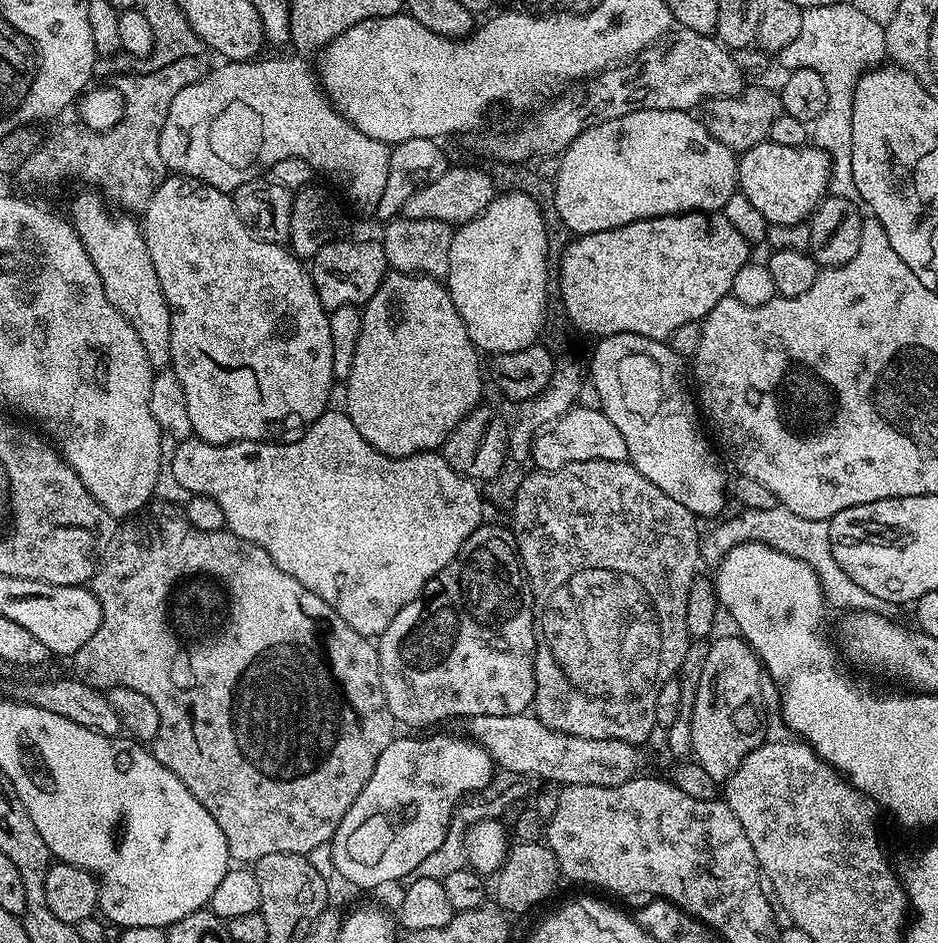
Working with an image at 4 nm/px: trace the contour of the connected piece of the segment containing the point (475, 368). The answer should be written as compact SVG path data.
M389 271L384 281L378 286L378 290L368 299L368 303L363 305L360 321L362 330L358 334L358 350L354 350L354 366L350 366L350 374L346 381L348 389L344 392L345 405L343 404L343 407L348 413L350 422L358 426L358 434L362 434L362 438L370 442L374 450L387 456L409 456L419 452L437 451L448 439L448 435L456 429L458 422L462 422L462 418L469 416L481 403L480 395L484 392L484 380L480 377L481 353L472 343L470 334L450 298L447 287L435 276L415 276L409 272Z

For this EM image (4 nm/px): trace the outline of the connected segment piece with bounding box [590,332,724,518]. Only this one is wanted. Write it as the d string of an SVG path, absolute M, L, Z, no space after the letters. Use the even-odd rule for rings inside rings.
M625 332L597 339L595 344L592 368L590 364L590 381L598 388L599 397L602 398L600 410L618 426L626 442L627 459L646 478L650 478L650 482L654 482L662 494L670 494L674 502L682 502L682 506L686 506L686 510L693 512L697 518L718 515L724 508L724 472L720 469L713 441L704 437L705 425L697 401L690 391L689 381L688 384L684 381L684 372L680 369L681 357L676 356L665 341Z

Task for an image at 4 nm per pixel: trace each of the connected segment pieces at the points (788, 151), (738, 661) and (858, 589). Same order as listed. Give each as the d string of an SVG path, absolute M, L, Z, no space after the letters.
M771 142L756 144L738 160L738 188L769 224L803 224L828 192L832 164L815 146L795 148Z
M739 634L719 636L709 643L706 666L702 666L691 734L695 763L700 764L710 778L724 782L742 766L746 754L765 743L766 713L759 685L762 665L756 653Z
M779 506L768 510L745 508L738 512L737 516L729 522L728 528L716 528L709 536L707 533L703 537L702 560L705 565L719 565L726 553L734 546L748 544L751 540L756 540L760 544L770 546L782 554L790 554L811 566L814 574L818 574L825 601L833 609L844 608L843 610L851 612L877 612L890 617L897 615L897 605L886 602L882 598L874 598L874 594L866 594L866 590L862 590L862 586L858 586L858 582L851 580L850 574L846 574L846 570L842 570L842 566L838 566L838 558L834 558L834 550L830 542L829 521L802 518Z

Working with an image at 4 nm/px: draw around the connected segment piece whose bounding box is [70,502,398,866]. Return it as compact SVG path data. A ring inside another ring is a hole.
M152 502L135 513L119 529L114 547L105 555L90 581L90 590L98 598L102 610L102 622L94 630L94 638L86 642L71 657L70 664L75 679L86 686L107 690L126 686L138 690L138 694L150 698L158 710L158 734L150 751L210 810L210 818L218 822L222 834L226 834L229 857L244 866L255 865L266 854L298 854L308 856L315 848L329 843L338 830L346 810L354 806L354 798L362 794L362 786L370 782L374 766L397 735L397 721L390 714L386 694L380 677L380 649L369 637L358 634L354 626L346 623L314 590L306 590L298 578L290 578L286 570L278 570L274 558L249 540L238 538L233 532L207 532L190 526L183 511L175 504Z

